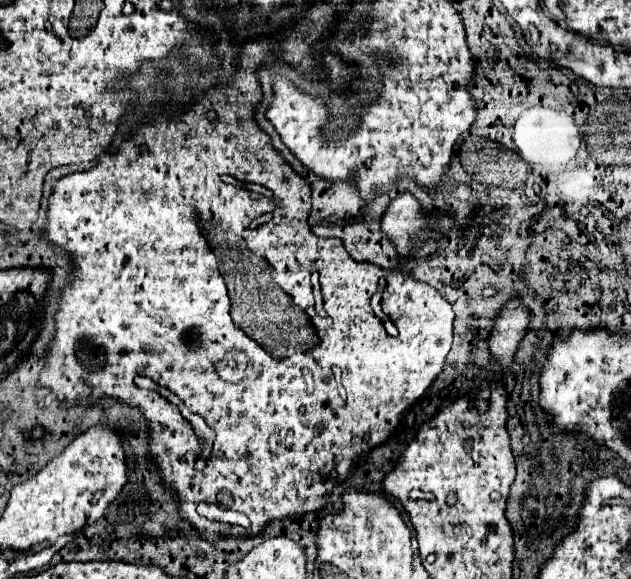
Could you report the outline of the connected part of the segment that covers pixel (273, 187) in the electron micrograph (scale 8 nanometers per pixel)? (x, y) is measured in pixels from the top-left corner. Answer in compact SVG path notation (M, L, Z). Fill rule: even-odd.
M247 43L247 47L241 51L241 59L239 59L239 71L235 75L233 85L221 85L211 89L209 93L205 93L199 103L195 103L191 109L187 109L185 113L169 119L165 115L157 117L151 125L143 127L141 131L135 133L135 137L131 137L129 141L123 141L121 147L115 153L109 155L101 155L99 163L93 167L93 171L83 171L83 173L71 173L61 177L55 187L53 193L49 197L49 227L47 227L47 239L59 247L63 247L69 255L73 255L75 265L77 265L77 275L73 279L73 283L63 291L61 295L61 305L59 311L55 315L57 321L57 333L55 339L49 347L49 359L45 363L45 367L39 373L39 385L49 387L61 401L65 401L67 405L73 405L77 399L85 399L91 391L99 391L99 395L109 395L109 397L119 397L123 401L127 401L129 397L129 385L133 381L135 375L145 375L151 377L153 381L157 381L161 387L167 387L171 391L175 391L185 405L199 413L207 425L215 431L215 441L213 441L213 451L211 457L207 459L203 471L197 471L195 463L201 457L201 447L151 447L151 455L155 459L155 463L161 469L161 477L163 481L169 479L169 485L181 495L181 497L189 497L189 493L193 491L193 503L199 501L207 501L207 503L215 503L217 495L221 491L229 491L233 497L231 509L245 513L251 519L251 527L249 527L249 535L259 533L267 519L285 519L285 517L295 517L295 515L303 515L303 513L315 513L321 507L325 507L325 499L323 495L331 489L331 485L339 479L343 481L353 465L353 459L357 455L361 455L363 451L371 449L373 445L379 445L383 441L387 441L387 437L391 435L391 431L397 427L399 423L399 415L411 405L415 403L425 389L435 381L435 377L443 371L443 363L445 357L451 349L451 341L453 341L453 309L451 305L441 297L441 293L437 289L433 289L431 285L417 281L411 273L407 273L403 269L401 263L407 263L411 253L415 253L419 247L423 247L429 241L435 241L437 237L443 239L453 227L455 227L455 215L453 213L443 213L439 217L433 219L433 225L439 225L435 229L427 227L431 221L431 213L425 213L421 203L409 193L401 193L399 197L395 197L387 211L381 217L381 230L389 235L389 239L395 243L397 249L397 261L399 267L397 269L383 269L375 263L357 263L349 257L349 253L345 251L345 247L341 247L339 239L321 239L317 235L313 235L313 231L307 225L307 213L311 211L311 185L305 177L301 177L299 173L295 173L291 169L289 163L273 163L273 145L269 135L257 125L255 121L255 107L259 105L259 101L263 99L261 93L261 85L255 79L255 47L253 43ZM201 215L211 215L219 221L223 221L231 235L241 239L245 249L261 259L265 259L271 267L271 273L275 275L275 283L291 295L291 299L303 307L307 311L307 315L311 317L311 323L317 329L317 335L321 337L321 345L315 347L309 353L301 353L295 357L287 357L277 361L275 357L268 354L257 342L249 338L243 331L239 331L239 327L233 323L229 309L231 309L231 299L227 295L227 287L223 281L223 275L219 271L219 259L213 251L213 247L209 245L207 235L203 233L201 225L199 225L199 217ZM379 277L385 277L387 285L383 289L383 299L381 299L381 307L383 311L391 317L391 321L397 325L399 335L391 337L387 335L383 321L379 317L375 317L373 309L371 309L371 297L373 293L379 289ZM319 289L321 299L323 299L323 313L315 311L315 291ZM237 353L245 353L245 359L249 359L245 365L239 363L237 365Z

